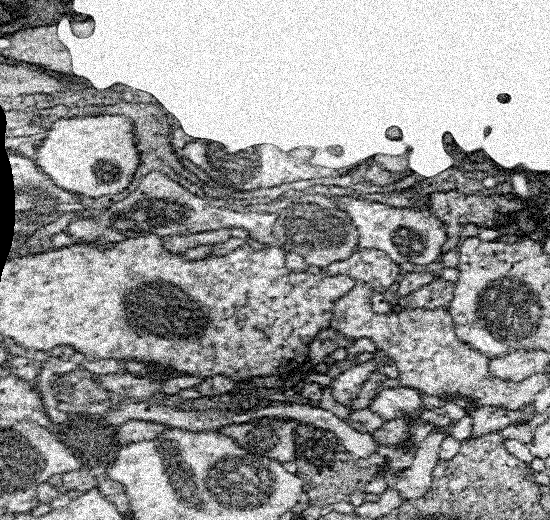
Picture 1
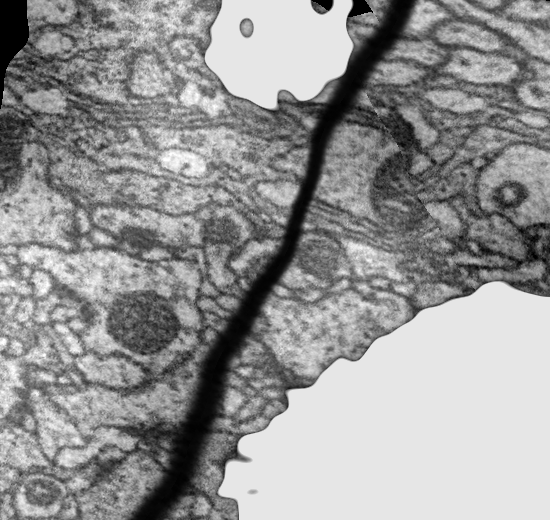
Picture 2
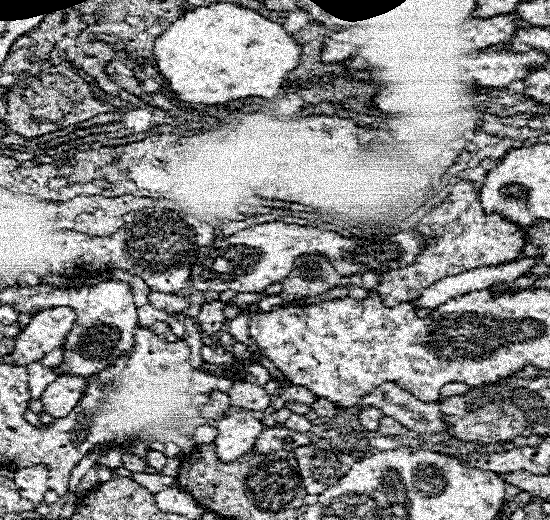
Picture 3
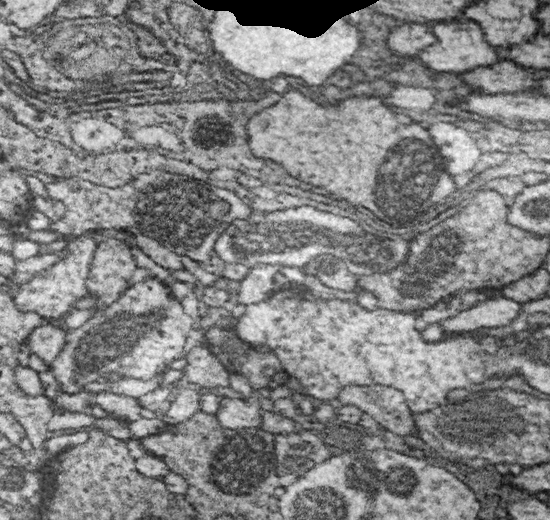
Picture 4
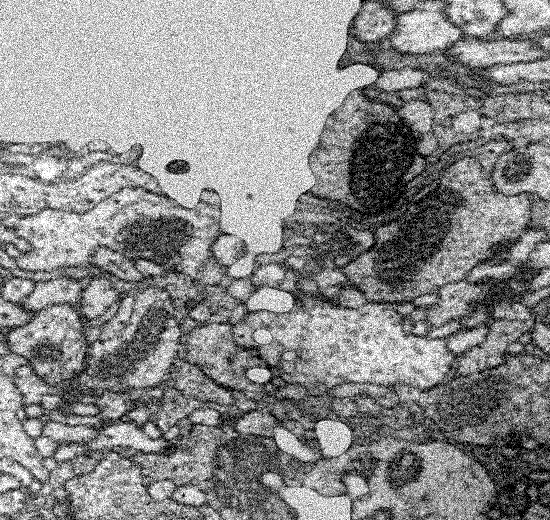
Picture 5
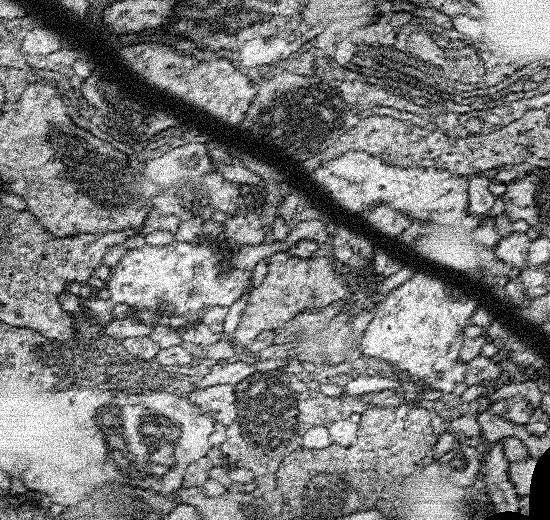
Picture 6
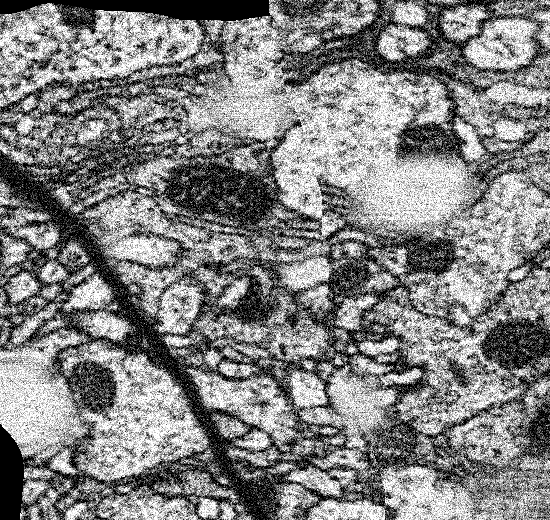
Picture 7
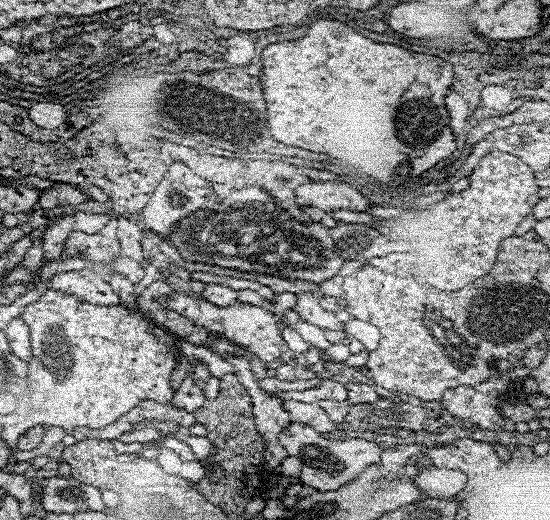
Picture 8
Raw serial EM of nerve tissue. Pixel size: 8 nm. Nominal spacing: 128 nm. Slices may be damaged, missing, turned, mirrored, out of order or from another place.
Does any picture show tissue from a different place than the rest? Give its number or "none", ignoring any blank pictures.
none

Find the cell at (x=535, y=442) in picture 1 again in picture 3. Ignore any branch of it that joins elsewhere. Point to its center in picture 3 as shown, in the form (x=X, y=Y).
(x=32, y=482)

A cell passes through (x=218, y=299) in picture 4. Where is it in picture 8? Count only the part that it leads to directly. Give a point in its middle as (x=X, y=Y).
(x=217, y=294)

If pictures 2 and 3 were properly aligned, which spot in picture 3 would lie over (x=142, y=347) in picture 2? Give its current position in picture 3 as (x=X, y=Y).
(x=97, y=367)

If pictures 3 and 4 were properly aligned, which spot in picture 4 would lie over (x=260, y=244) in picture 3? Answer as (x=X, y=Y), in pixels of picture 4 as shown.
(x=276, y=226)

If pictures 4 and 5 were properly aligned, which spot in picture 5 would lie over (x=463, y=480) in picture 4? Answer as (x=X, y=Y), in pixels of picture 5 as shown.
(x=475, y=455)

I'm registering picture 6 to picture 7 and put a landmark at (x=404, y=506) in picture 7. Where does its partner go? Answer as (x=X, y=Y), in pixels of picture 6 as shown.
(x=109, y=439)

